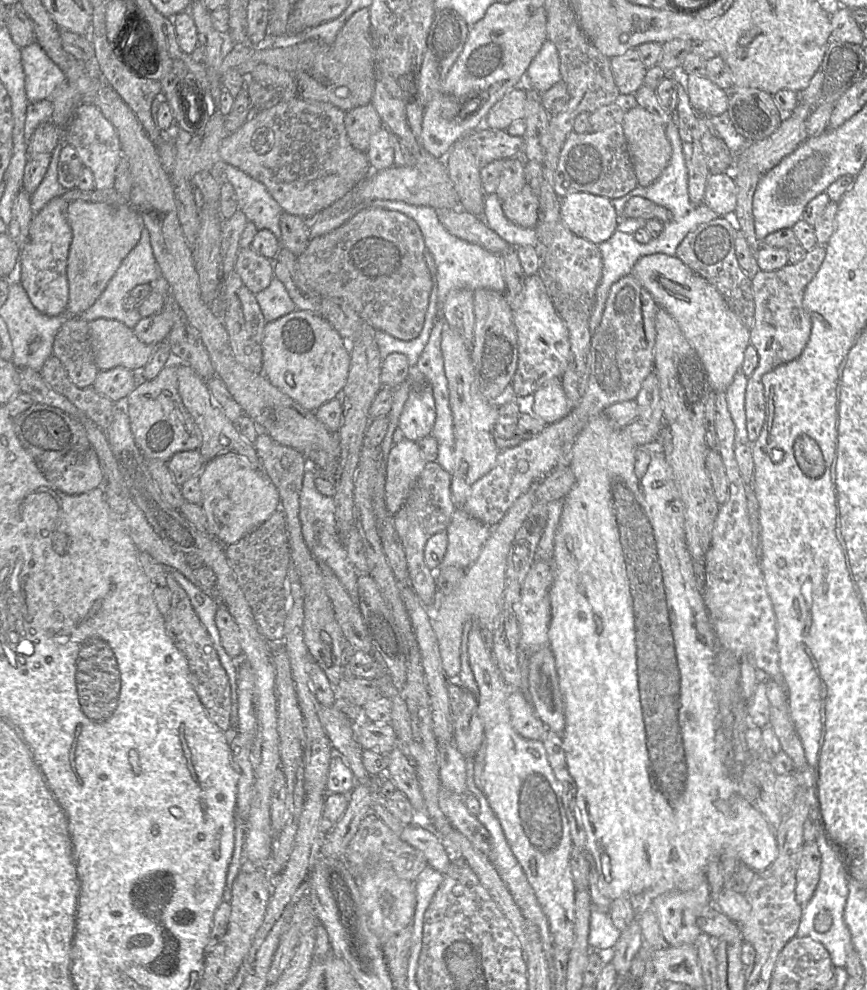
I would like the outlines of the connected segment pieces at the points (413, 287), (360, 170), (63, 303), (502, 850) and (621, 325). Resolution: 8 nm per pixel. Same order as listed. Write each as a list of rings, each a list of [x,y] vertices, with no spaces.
[[[366,208],[336,230],[310,239],[304,252],[297,257],[298,269],[304,283],[321,297],[343,300],[374,329],[411,341],[423,329],[432,288],[425,248],[423,233],[413,218],[397,211]]]
[[[300,96],[281,100],[260,111],[252,111],[251,108],[251,115],[244,125],[222,140],[219,159],[262,180],[285,212],[312,221],[323,210],[348,195],[372,171],[366,153],[355,149],[348,139],[345,113],[330,103],[306,100]]]
[[[58,196],[34,214],[29,238],[20,251],[19,268],[14,277],[25,289],[33,306],[50,317],[67,311],[69,301],[67,261],[73,233],[67,220],[68,205],[69,202]]]
[[[466,759],[466,788],[467,792],[473,794],[479,801],[480,804],[480,812],[477,815],[477,819],[480,823],[487,829],[491,837],[491,852],[488,855],[492,865],[494,866],[495,870],[497,871],[499,877],[507,887],[508,891],[510,892],[515,904],[520,909],[523,917],[525,920],[530,921],[537,925],[540,931],[541,940],[544,946],[544,949],[547,953],[549,960],[551,961],[551,946],[553,944],[553,939],[550,934],[549,923],[547,920],[546,915],[544,914],[533,888],[531,887],[530,883],[527,880],[527,877],[517,861],[516,857],[514,856],[507,840],[505,834],[503,832],[502,826],[500,824],[499,819],[489,806],[487,799],[484,793],[479,789],[477,784],[474,781],[474,759]]]
[[[632,274],[623,276],[611,286],[601,321],[591,335],[589,376],[580,403],[566,417],[547,425],[536,437],[523,440],[515,447],[499,451],[493,468],[472,485],[470,495],[463,507],[469,515],[489,527],[497,525],[522,494],[551,473],[561,458],[569,456],[576,437],[590,418],[603,413],[604,409],[612,404],[636,399],[643,381],[654,371],[655,320],[659,308],[651,294]]]

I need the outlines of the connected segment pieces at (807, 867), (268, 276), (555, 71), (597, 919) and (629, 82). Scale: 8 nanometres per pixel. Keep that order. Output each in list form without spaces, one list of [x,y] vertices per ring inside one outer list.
[[[816,841],[805,842],[796,872],[796,900],[804,907],[812,898],[820,877],[821,855]]]
[[[252,246],[240,248],[236,271],[254,295],[266,289],[275,277],[273,261],[257,253]]]
[[[548,38],[531,61],[526,76],[526,85],[542,94],[561,80],[559,53]]]
[[[592,903],[592,912],[589,924],[588,944],[590,948],[600,952],[610,952],[618,941],[621,932],[614,926],[609,912],[594,909]]]
[[[637,48],[610,58],[610,65],[621,94],[635,94],[643,85],[648,68],[643,64]]]

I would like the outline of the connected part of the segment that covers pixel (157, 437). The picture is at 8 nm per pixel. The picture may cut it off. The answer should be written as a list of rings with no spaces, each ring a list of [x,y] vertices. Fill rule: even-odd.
[[[177,364],[165,365],[159,374],[136,386],[124,401],[130,427],[144,458],[168,462],[176,453],[199,450],[201,436],[178,392]]]

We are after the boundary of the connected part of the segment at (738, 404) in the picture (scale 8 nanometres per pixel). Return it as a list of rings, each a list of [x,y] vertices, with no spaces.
[[[739,370],[735,373],[732,383],[726,390],[728,410],[735,425],[735,445],[737,442],[748,442],[746,415],[745,415],[745,392],[748,377]]]

